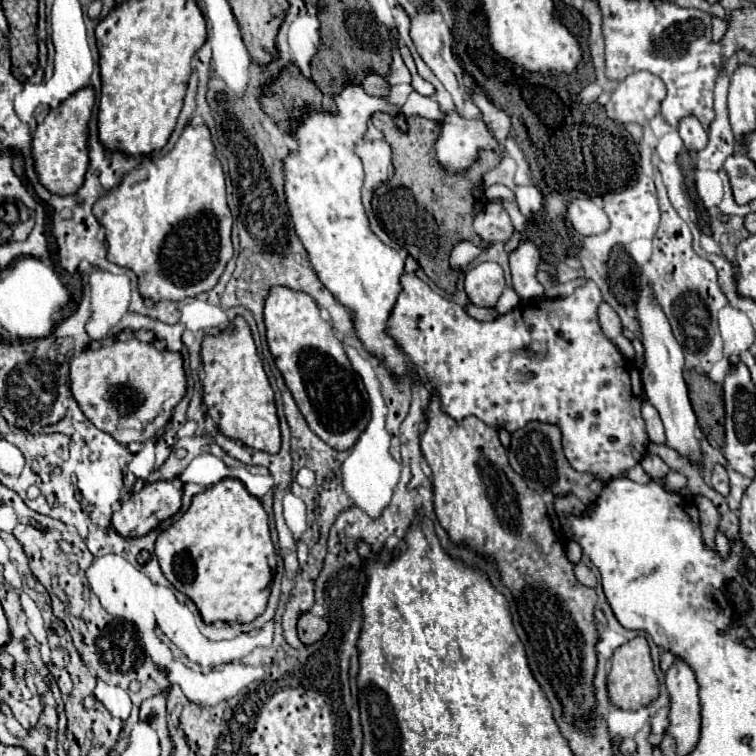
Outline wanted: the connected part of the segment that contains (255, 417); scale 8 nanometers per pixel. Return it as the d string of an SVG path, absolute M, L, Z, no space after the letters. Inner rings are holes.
M238 315L222 333L206 335L202 341L202 361L206 371L202 381L202 397L208 405L206 413L214 419L216 427L230 439L236 439L248 447L268 453L280 451L280 421L276 415L274 391L258 357L246 319Z

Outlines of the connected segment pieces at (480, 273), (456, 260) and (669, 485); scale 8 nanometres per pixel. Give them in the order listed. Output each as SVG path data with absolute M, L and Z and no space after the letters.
M480 263L474 269L466 271L464 287L468 293L468 299L476 307L496 307L498 297L502 295L506 283L504 273L498 263Z
M462 241L460 245L454 247L454 251L452 251L452 255L450 255L450 263L452 263L452 267L466 269L468 263L470 263L472 259L476 259L480 253L482 253L480 247L476 247L476 245L468 243L468 241Z
M670 470L668 475L662 479L662 485L664 485L668 491L674 491L674 493L680 493L680 489L684 489L686 484L686 477L675 470Z

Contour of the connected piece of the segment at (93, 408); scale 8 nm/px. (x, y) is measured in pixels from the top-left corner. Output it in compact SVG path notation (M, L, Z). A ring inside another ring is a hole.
M138 339L114 341L112 345L100 345L96 349L86 347L72 357L72 395L78 401L82 413L104 433L112 435L122 445L132 441L144 443L154 437L172 417L174 407L186 395L188 381L184 373L184 359L180 353L158 349L154 343L142 343Z

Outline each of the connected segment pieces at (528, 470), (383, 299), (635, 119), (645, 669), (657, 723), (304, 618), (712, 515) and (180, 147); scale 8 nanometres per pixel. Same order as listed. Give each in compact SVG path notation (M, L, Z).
M532 421L526 427L522 427L520 431L512 433L508 459L512 463L512 469L524 479L524 483L538 493L550 491L554 497L576 495L584 505L590 505L596 499L594 493L588 489L588 485L596 477L588 475L588 473L578 473L568 463L568 459L564 457L564 451L562 451L562 435L560 435L560 429L556 425Z
M356 85L344 87L344 91L334 99L338 107L336 115L324 111L306 113L304 121L296 125L294 139L298 141L298 149L292 151L284 163L284 189L294 229L308 251L320 283L340 305L350 311L362 347L386 365L394 381L406 377L414 385L424 385L428 383L426 375L418 373L418 367L408 361L408 355L388 333L388 319L402 291L400 277L404 275L406 255L384 245L382 239L370 229L360 199L364 171L360 157L354 153L354 145L366 133L368 117L376 111L392 111L392 115L404 113L406 117L418 113L434 121L444 119L444 113L434 99L422 97L416 91L410 93L402 107L392 107L384 99L372 97Z
M648 71L628 75L606 103L606 115L620 123L646 125L660 111L666 97L664 81Z
M634 637L632 641L624 643L622 647L614 651L612 669L608 673L608 693L610 693L612 703L618 709L632 709L632 711L650 705L658 697L660 683L654 671L654 663L650 657L650 647L646 643L646 637Z
M662 707L654 717L652 717L652 731L654 733L664 733L666 727L668 727L668 713L670 713L670 707Z
M304 613L298 619L298 637L304 645L312 645L320 641L328 633L328 621L322 617L316 617L312 613Z
M696 497L694 499L698 511L700 511L700 523L702 523L702 537L706 539L706 545L710 547L710 551L716 549L714 545L714 535L716 535L716 527L718 527L718 521L720 521L720 515L716 511L716 507L712 505L710 499L706 497Z
M188 123L168 155L136 165L124 175L120 185L94 203L94 215L106 229L108 259L116 265L132 269L138 275L140 293L146 299L182 301L186 297L210 291L218 283L226 263L234 253L232 213L226 203L226 181L214 151L216 147L212 143L210 129L204 123L196 127Z

